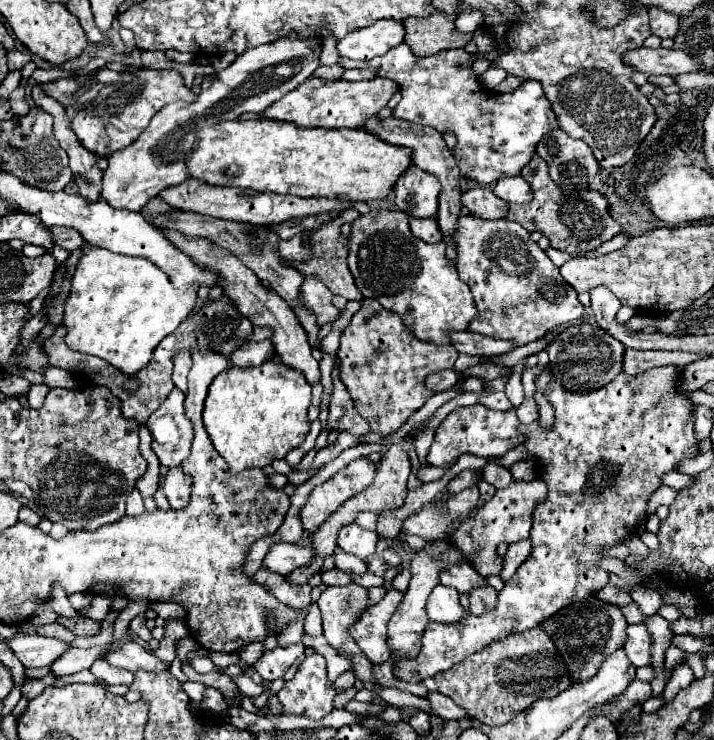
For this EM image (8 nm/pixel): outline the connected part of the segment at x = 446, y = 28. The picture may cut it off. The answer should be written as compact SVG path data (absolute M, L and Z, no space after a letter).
M436 11L426 19L408 17L404 21L404 27L406 27L404 41L416 57L428 57L444 49L464 47L472 39L472 33L462 35L456 29L454 19L442 11Z

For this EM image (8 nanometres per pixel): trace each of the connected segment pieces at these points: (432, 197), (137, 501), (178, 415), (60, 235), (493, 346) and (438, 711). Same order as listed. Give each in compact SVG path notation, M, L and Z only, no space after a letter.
M412 165L394 187L396 205L400 211L416 219L434 217L438 211L438 191L438 179Z
M134 489L134 491L128 495L128 503L126 503L126 515L136 517L136 515L142 515L142 513L144 513L142 495L138 493L138 489Z
M174 387L146 423L152 433L152 451L166 469L178 467L190 455L192 423L184 417L182 403L184 393Z
M52 227L50 229L52 231L52 235L54 235L54 241L56 241L56 245L58 247L64 247L64 249L68 249L68 251L74 251L74 249L78 249L78 247L82 247L86 241L78 235L78 231L74 231L74 229L68 229L68 227Z
M454 331L450 333L450 345L456 347L458 353L466 355L504 355L514 349L514 343L510 341L500 341L500 339L490 339L486 335L478 335L472 331Z
M428 691L426 699L430 701L432 713L442 717L442 719L464 719L464 717L468 717L462 707L458 707L452 699L440 695L438 691Z

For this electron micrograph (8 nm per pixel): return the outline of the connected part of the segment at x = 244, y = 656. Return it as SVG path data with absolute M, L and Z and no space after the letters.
M256 643L256 645L252 645L252 647L244 647L242 651L240 651L240 659L244 661L244 663L248 663L248 665L254 665L254 661L262 655L262 645L260 643Z

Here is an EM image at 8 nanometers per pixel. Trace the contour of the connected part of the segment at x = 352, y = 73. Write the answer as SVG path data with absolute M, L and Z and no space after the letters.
M348 69L348 71L344 71L344 75L342 75L342 79L346 79L346 81L362 81L362 79L366 79L366 81L370 81L370 79L374 79L376 75L372 73L372 71L366 71L366 69Z

